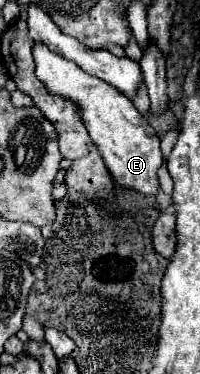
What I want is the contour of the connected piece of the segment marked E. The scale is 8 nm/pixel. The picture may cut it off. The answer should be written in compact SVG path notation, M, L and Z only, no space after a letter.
M34 42L32 54L36 62L36 76L46 86L46 90L54 96L70 100L78 108L78 114L92 142L98 146L98 152L106 162L112 178L126 188L154 196L158 192L158 168L164 162L160 152L160 138L146 118L134 108L132 100L124 98L124 94L120 94L120 90L112 88L108 82L86 74L74 62L52 54L42 42Z

